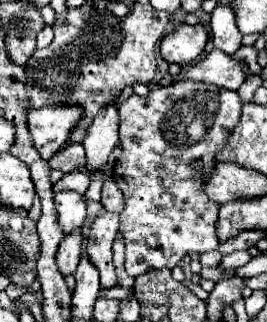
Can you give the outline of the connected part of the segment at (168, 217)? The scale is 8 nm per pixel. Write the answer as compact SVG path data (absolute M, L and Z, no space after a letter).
M192 81L150 89L146 97L132 93L118 105L122 155L114 163L112 179L126 199L118 233L126 245L124 267L130 277L138 277L150 269L174 269L178 261L190 253L218 249L214 225L220 205L208 199L204 193L204 181L210 177L210 171L214 171L216 153L224 147L224 143L228 143L228 137L240 119L240 111L242 99L238 93Z

